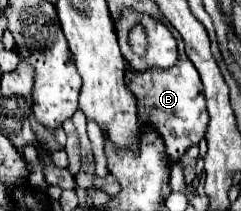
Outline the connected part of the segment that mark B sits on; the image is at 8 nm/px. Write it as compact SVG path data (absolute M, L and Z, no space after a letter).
M169 25L171 33L175 35L177 43L179 43L179 59L173 67L169 69L147 69L147 71L133 71L127 69L127 85L129 89L135 93L137 97L137 113L139 119L143 123L151 123L159 135L165 139L165 147L167 147L167 155L169 161L177 161L193 143L199 143L201 137L205 135L207 129L207 109L205 109L205 99L203 99L203 85L199 79L197 69L193 67L193 63L189 61L189 57L185 55L183 49L183 41L181 35Z

